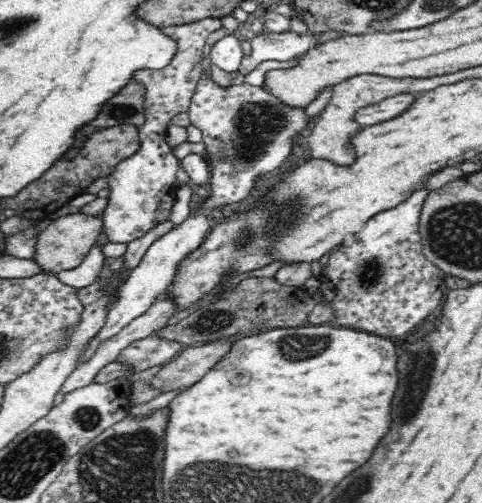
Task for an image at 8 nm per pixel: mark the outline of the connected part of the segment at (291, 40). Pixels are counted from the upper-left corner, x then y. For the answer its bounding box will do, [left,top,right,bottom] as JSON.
[240,30,327,75]

